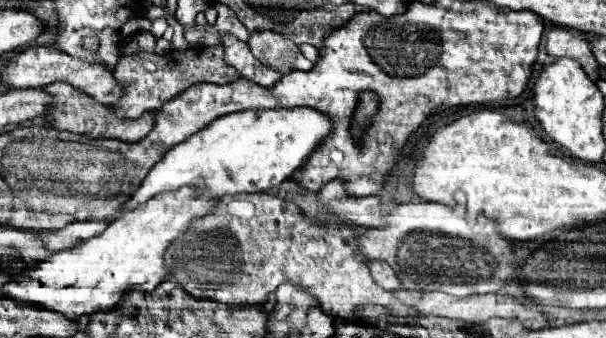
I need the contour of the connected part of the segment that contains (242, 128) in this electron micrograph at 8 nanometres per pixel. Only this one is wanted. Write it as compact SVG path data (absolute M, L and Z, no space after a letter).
M294 107L294 109L250 109L240 113L228 113L224 117L218 117L208 127L186 139L184 143L172 147L146 175L142 185L132 193L130 203L126 203L124 211L142 201L152 199L158 193L176 191L184 185L194 185L200 193L208 193L210 197L224 197L234 193L258 193L268 191L272 187L278 187L282 181L290 179L294 171L298 171L308 157L314 153L320 141L332 133L332 119L324 117L322 111L316 111L312 107Z

